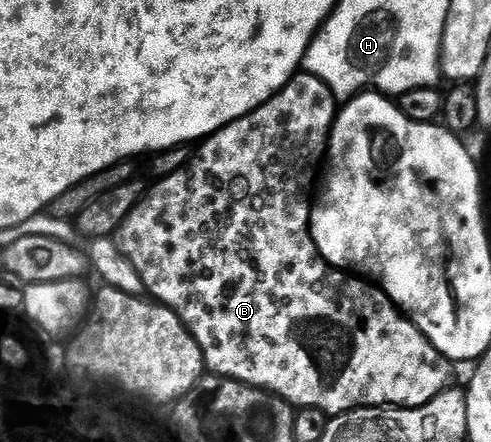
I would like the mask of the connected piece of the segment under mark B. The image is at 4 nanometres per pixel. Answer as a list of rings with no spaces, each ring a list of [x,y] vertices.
[[[298,71],[294,73],[283,88],[274,97],[267,99],[267,103],[263,103],[255,111],[251,111],[247,115],[243,115],[239,119],[235,119],[227,127],[223,127],[219,131],[215,131],[210,137],[204,138],[196,146],[197,154],[190,156],[182,165],[179,171],[175,171],[171,175],[158,180],[153,190],[146,192],[141,198],[141,202],[131,211],[131,215],[127,215],[127,219],[120,225],[115,234],[117,246],[120,247],[121,253],[131,263],[131,267],[135,267],[135,271],[143,279],[145,288],[150,298],[156,299],[160,304],[166,305],[169,309],[173,309],[181,316],[181,322],[189,328],[189,334],[196,339],[201,348],[201,354],[205,357],[205,368],[210,374],[219,377],[230,377],[233,381],[240,381],[244,385],[250,385],[257,389],[263,389],[268,393],[273,393],[282,400],[289,402],[293,407],[300,407],[302,409],[315,408],[325,413],[326,415],[336,415],[339,413],[350,413],[352,409],[363,409],[366,407],[404,407],[407,409],[414,409],[420,405],[425,405],[431,399],[435,399],[435,395],[439,395],[450,384],[449,368],[451,362],[448,357],[441,356],[440,351],[432,343],[430,343],[428,336],[422,333],[417,328],[416,324],[406,314],[402,313],[400,309],[394,305],[393,300],[386,295],[384,289],[378,287],[376,284],[370,283],[368,280],[362,279],[357,275],[350,275],[348,272],[333,268],[332,265],[322,259],[321,252],[315,247],[313,236],[309,230],[309,215],[311,212],[311,197],[309,201],[309,192],[313,189],[313,180],[318,180],[319,170],[322,168],[323,162],[327,157],[327,150],[329,147],[329,136],[333,130],[333,122],[337,119],[339,112],[338,98],[334,97],[333,92],[327,87],[327,83],[323,83],[315,75]]]

